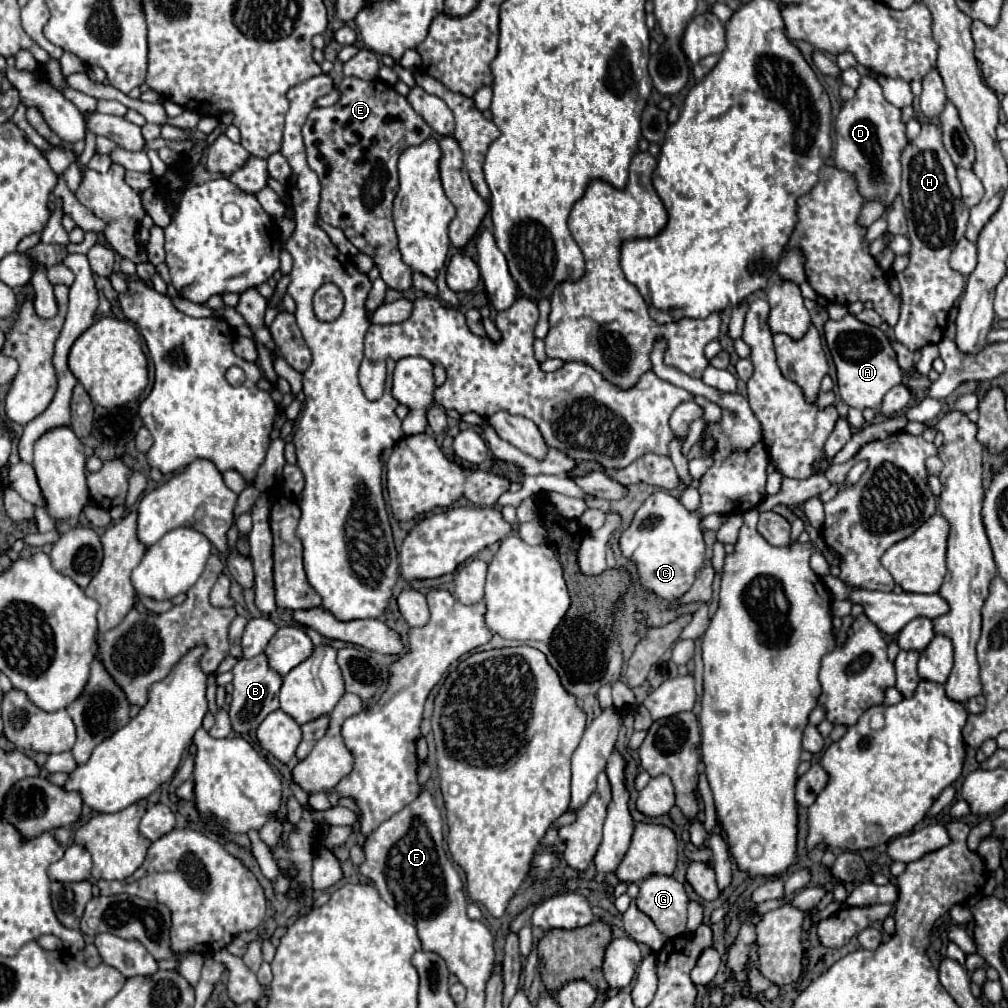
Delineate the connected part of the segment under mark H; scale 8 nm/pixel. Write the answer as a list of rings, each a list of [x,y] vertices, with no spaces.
[[[924,122],[918,138],[914,138],[902,152],[900,196],[906,208],[912,250],[910,264],[898,274],[902,310],[900,320],[894,326],[894,340],[904,344],[910,352],[916,352],[928,344],[938,344],[944,338],[948,312],[964,292],[964,276],[950,268],[948,258],[958,240],[964,238],[968,206],[962,202],[956,166],[940,140],[940,128],[932,122]]]

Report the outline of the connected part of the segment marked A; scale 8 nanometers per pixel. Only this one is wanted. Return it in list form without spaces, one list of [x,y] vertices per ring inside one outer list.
[[[852,314],[844,316],[844,320],[828,320],[824,326],[826,344],[830,348],[836,376],[838,376],[838,392],[840,398],[858,410],[878,408],[882,404],[884,394],[902,382],[902,370],[896,360],[896,352],[888,340],[888,336],[874,326],[868,326],[854,318]]]

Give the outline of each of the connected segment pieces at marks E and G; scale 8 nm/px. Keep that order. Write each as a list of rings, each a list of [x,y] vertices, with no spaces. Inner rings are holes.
[[[344,78],[338,84],[340,98],[334,106],[328,108],[314,108],[302,128],[306,154],[308,154],[308,166],[320,176],[322,192],[320,192],[320,218],[340,228],[346,238],[364,254],[368,254],[376,268],[380,270],[380,278],[386,282],[388,288],[398,290],[406,294],[412,288],[412,268],[402,262],[402,256],[398,252],[398,238],[392,222],[392,200],[398,192],[398,158],[400,152],[408,146],[422,144],[432,130],[424,120],[414,112],[414,108],[408,104],[404,96],[400,96],[390,84],[378,80],[356,80],[356,78]]]
[[[650,876],[642,880],[636,906],[652,918],[664,936],[674,938],[684,934],[688,896],[684,886],[672,876]]]

